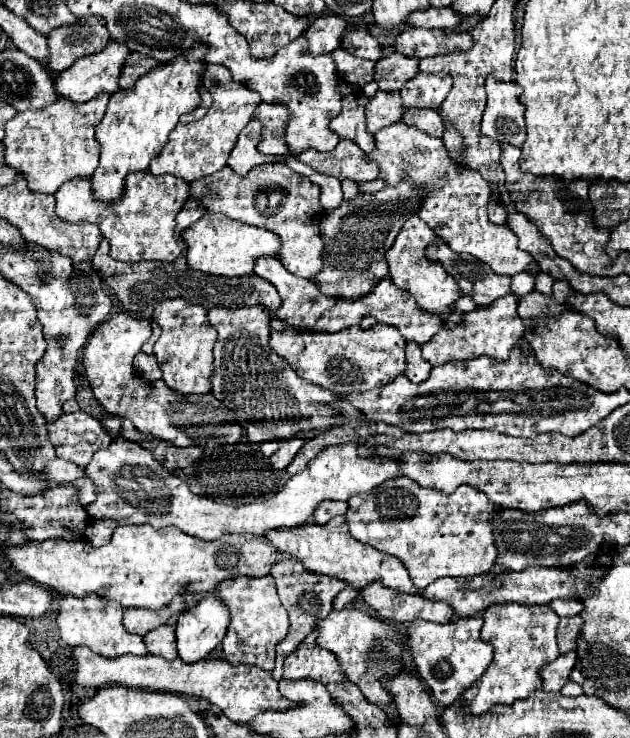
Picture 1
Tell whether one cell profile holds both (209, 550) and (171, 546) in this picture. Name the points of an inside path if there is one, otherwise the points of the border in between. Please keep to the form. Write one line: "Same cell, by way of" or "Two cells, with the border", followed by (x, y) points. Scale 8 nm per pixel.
Same cell, by way of (188, 551)

